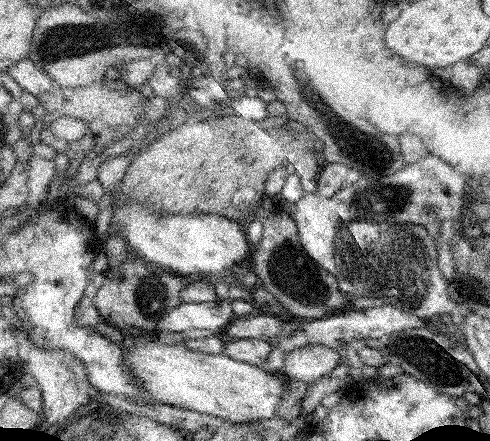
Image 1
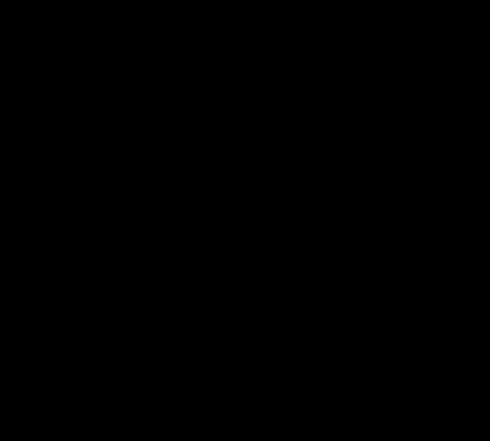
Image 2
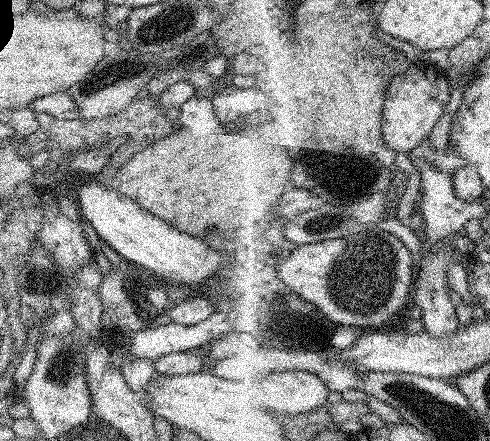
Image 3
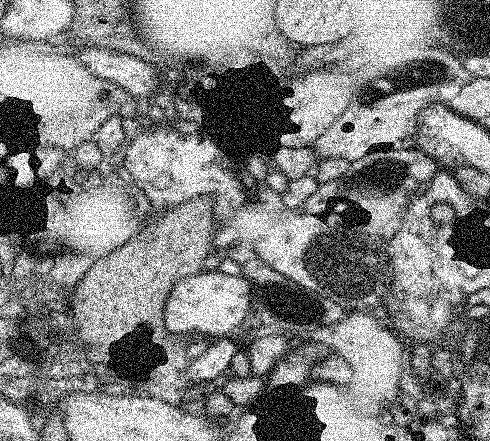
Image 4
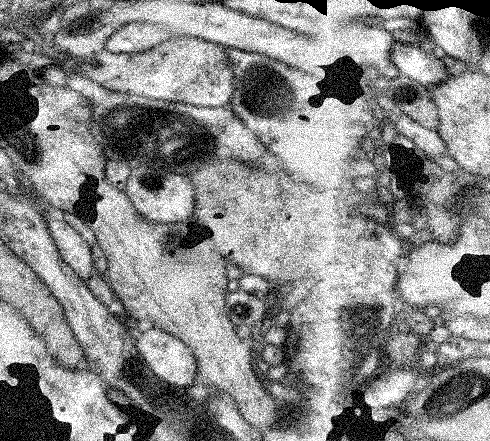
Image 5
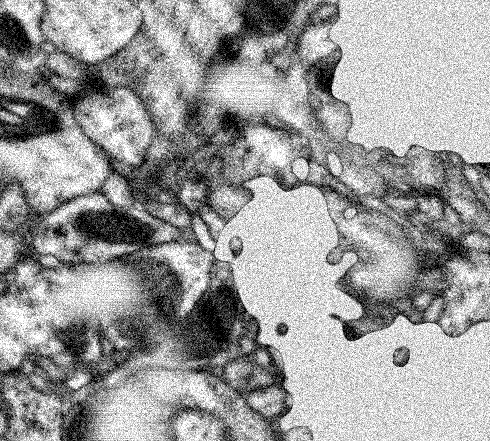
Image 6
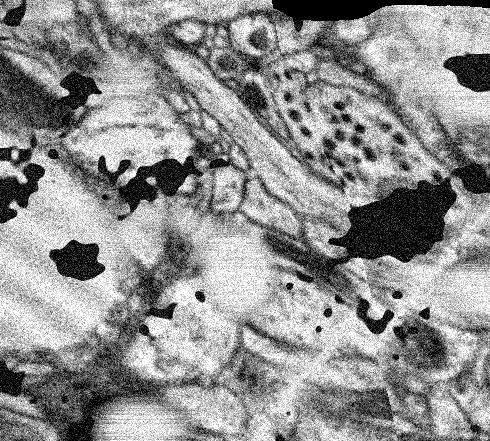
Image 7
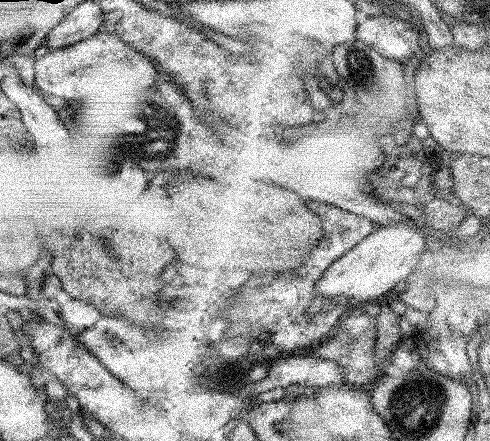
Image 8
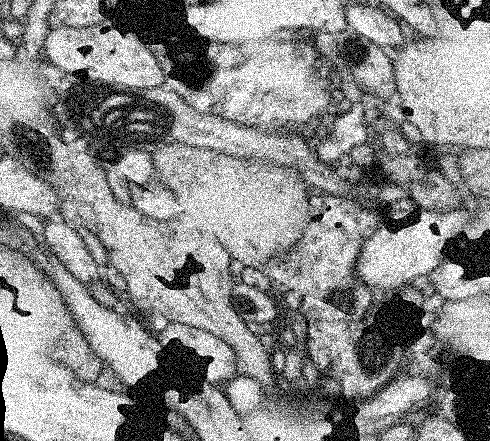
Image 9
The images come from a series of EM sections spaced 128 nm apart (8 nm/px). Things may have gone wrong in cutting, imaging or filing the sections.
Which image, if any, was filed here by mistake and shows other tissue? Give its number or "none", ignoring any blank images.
7

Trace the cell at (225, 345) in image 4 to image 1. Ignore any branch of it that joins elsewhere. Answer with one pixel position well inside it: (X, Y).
(210, 316)

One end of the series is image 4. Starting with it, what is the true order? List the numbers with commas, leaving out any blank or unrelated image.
4, 6, 1, 3, 8, 9, 5

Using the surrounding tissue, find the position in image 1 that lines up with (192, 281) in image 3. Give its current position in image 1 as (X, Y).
(191, 262)

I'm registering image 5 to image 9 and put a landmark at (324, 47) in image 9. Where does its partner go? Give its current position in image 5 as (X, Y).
(372, 89)

